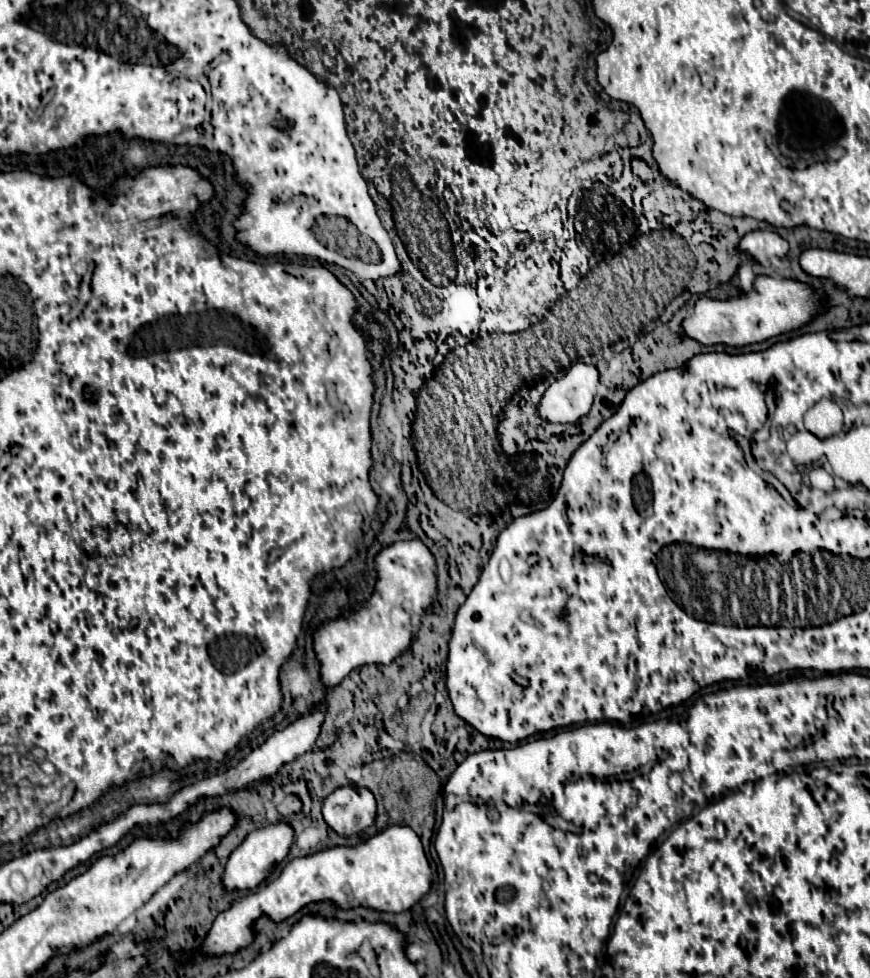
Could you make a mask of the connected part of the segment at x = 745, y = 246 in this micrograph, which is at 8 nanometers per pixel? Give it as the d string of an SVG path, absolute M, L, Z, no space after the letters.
M755 230L745 234L739 242L739 250L749 252L755 260L765 260L773 256L785 256L789 250L789 242L771 230Z

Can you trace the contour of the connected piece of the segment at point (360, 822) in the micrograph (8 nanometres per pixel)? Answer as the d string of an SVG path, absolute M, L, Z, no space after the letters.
M341 786L323 802L325 822L341 836L357 834L375 820L375 796L363 786Z

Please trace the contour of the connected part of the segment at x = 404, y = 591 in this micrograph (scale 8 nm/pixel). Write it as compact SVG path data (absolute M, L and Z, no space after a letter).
M417 538L393 542L383 548L375 558L375 572L377 582L365 606L333 622L323 622L313 634L313 652L319 662L319 680L325 690L337 688L355 666L375 662L389 664L407 650L417 630L411 624L411 616L415 612L423 614L435 598L435 558Z

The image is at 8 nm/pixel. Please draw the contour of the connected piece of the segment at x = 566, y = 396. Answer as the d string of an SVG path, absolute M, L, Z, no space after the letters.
M575 362L567 370L563 370L541 394L539 404L537 404L537 414L541 420L551 422L551 424L567 424L567 422L577 422L581 416L585 416L593 404L593 396L599 386L599 372L595 366Z

